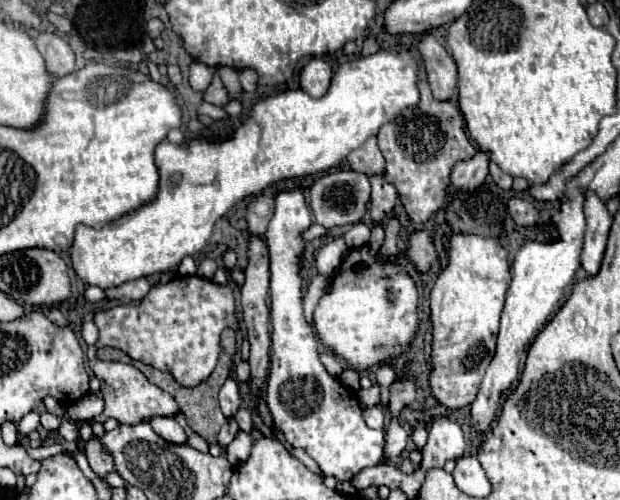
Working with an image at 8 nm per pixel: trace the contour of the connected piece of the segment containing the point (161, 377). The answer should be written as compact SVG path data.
M226 328L226 330L222 332L218 364L216 364L214 372L208 376L208 380L204 380L202 384L198 384L198 386L194 386L194 388L186 388L186 386L178 384L178 382L174 380L174 376L170 376L168 372L160 372L160 370L150 368L150 366L148 366L148 372L146 372L146 374L148 374L148 380L150 380L152 384L160 386L162 390L166 390L166 392L170 392L170 394L174 396L174 400L176 400L178 406L180 406L180 412L182 412L184 418L186 418L186 424L188 424L196 434L200 434L208 444L216 444L218 432L220 432L222 424L226 422L226 416L222 414L222 410L220 410L220 406L218 406L218 390L220 390L220 386L226 382L226 378L230 376L230 370L232 370L232 364L234 364L234 362L232 362L232 360L234 360L234 354L236 354L236 332L234 332L232 328Z

